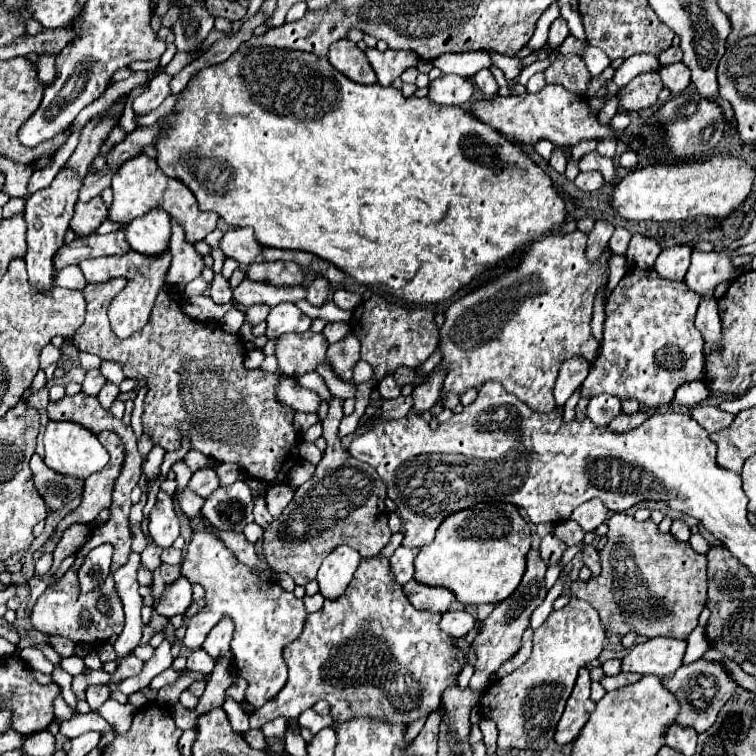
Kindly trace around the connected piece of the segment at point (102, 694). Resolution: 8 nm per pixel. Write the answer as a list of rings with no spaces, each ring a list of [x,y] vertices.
[[[90,685],[86,689],[86,701],[92,707],[92,711],[96,711],[106,699],[108,699],[108,689],[104,685]]]

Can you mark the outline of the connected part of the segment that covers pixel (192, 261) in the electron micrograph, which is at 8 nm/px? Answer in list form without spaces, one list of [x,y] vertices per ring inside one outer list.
[[[171,219],[172,235],[170,238],[170,252],[172,263],[166,273],[166,283],[170,285],[186,285],[196,279],[204,267],[202,257],[194,251],[194,247],[185,239],[181,225]]]

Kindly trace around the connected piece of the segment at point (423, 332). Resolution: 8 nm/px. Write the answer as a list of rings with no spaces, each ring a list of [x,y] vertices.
[[[372,295],[372,299],[362,301],[350,319],[350,329],[362,343],[360,357],[374,367],[376,383],[384,377],[386,371],[394,371],[400,365],[418,367],[422,365],[438,347],[434,313],[420,307],[402,307],[398,303],[388,303],[382,295]]]

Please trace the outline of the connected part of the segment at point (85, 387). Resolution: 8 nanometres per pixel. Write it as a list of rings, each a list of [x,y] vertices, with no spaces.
[[[98,369],[88,371],[88,373],[86,373],[86,379],[84,379],[84,383],[82,383],[82,391],[84,391],[86,395],[90,395],[90,397],[96,397],[96,395],[100,393],[100,389],[102,389],[104,383],[106,383],[106,379],[102,377],[102,373],[100,373]]]

